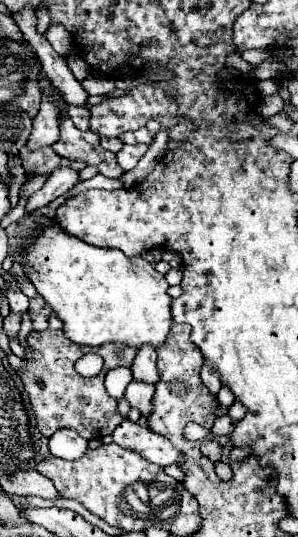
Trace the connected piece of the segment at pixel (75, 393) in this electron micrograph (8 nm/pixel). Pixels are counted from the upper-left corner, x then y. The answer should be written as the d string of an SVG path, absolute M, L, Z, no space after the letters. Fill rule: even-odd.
M55 329L31 331L25 341L29 345L29 351L25 351L23 367L17 373L25 385L25 391L31 401L33 415L35 415L35 427L45 437L51 437L51 433L55 433L63 427L75 429L83 439L99 439L99 437L111 435L115 431L115 427L123 421L123 415L117 411L117 399L113 399L105 391L103 381L105 381L105 375L109 369L131 367L137 349L133 349L133 347L119 349L121 343L119 345L105 343L99 347L77 345L77 343L69 341L61 329L59 331L55 331ZM85 353L97 353L105 359L105 367L103 367L101 375L87 379L75 371L75 361ZM37 381L43 381L43 387Z

